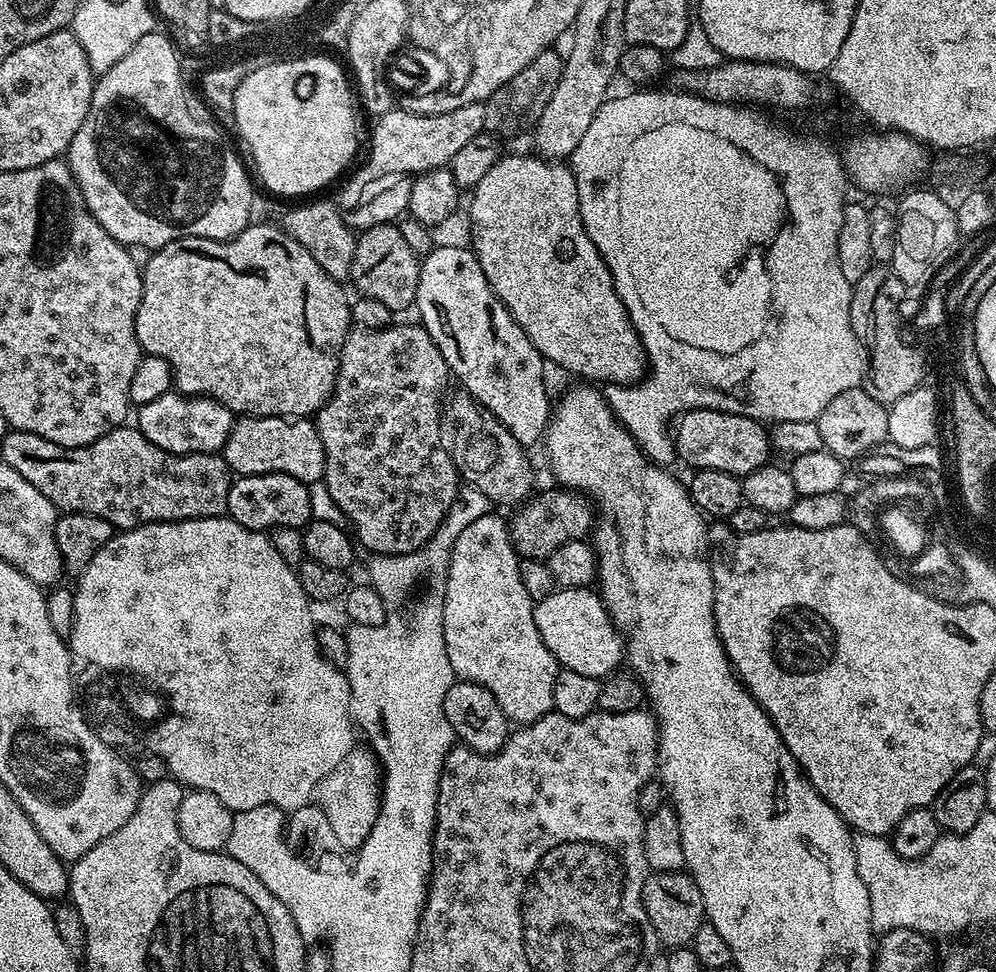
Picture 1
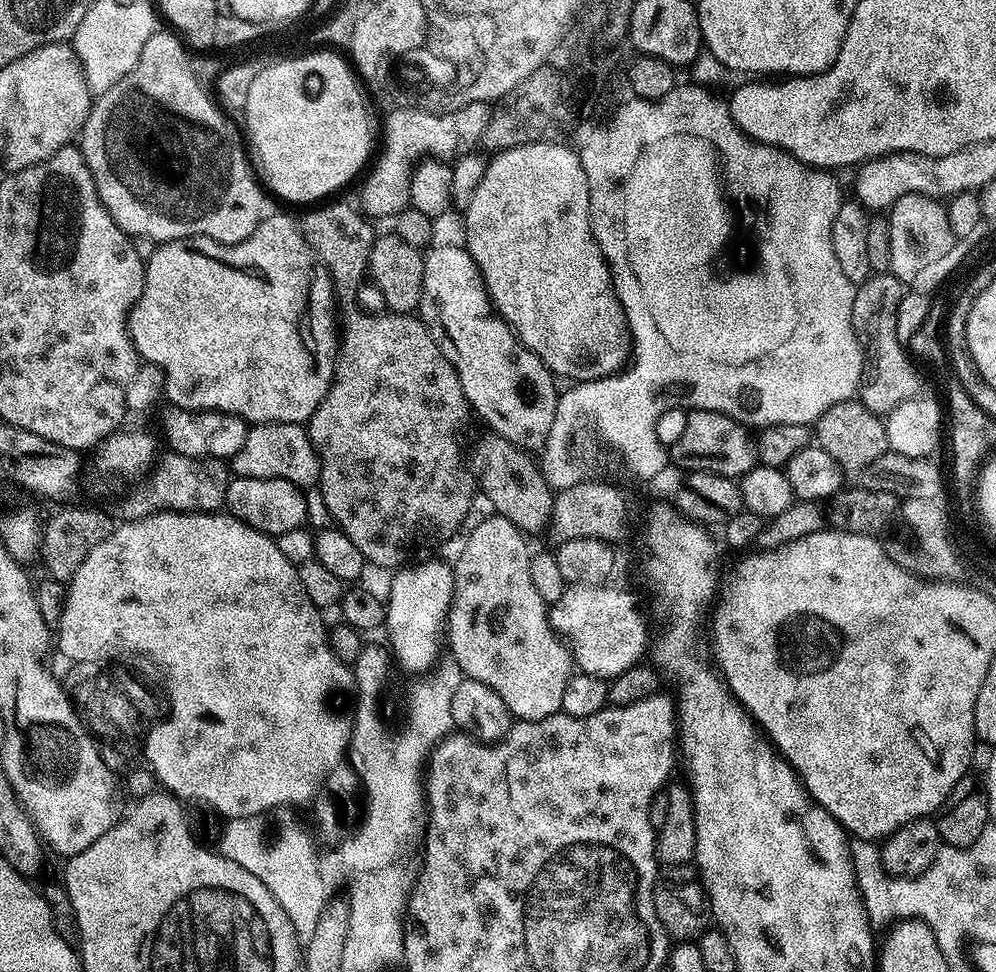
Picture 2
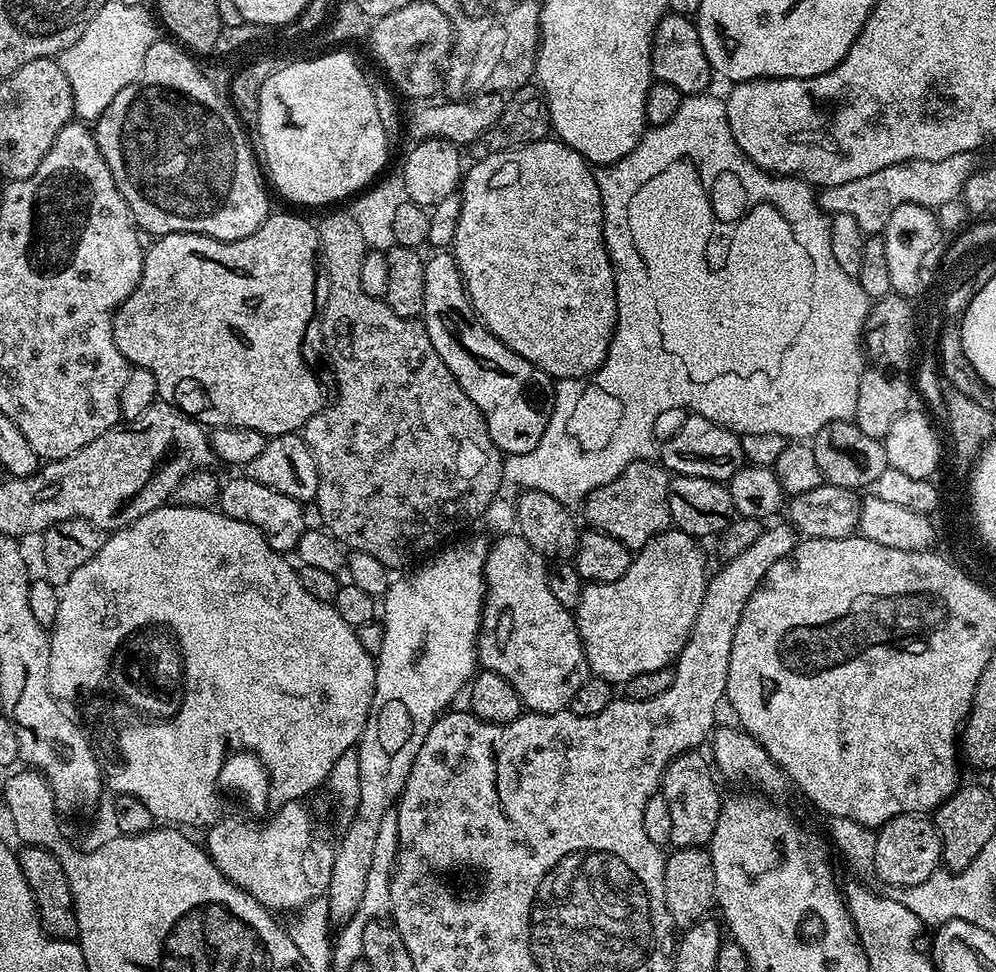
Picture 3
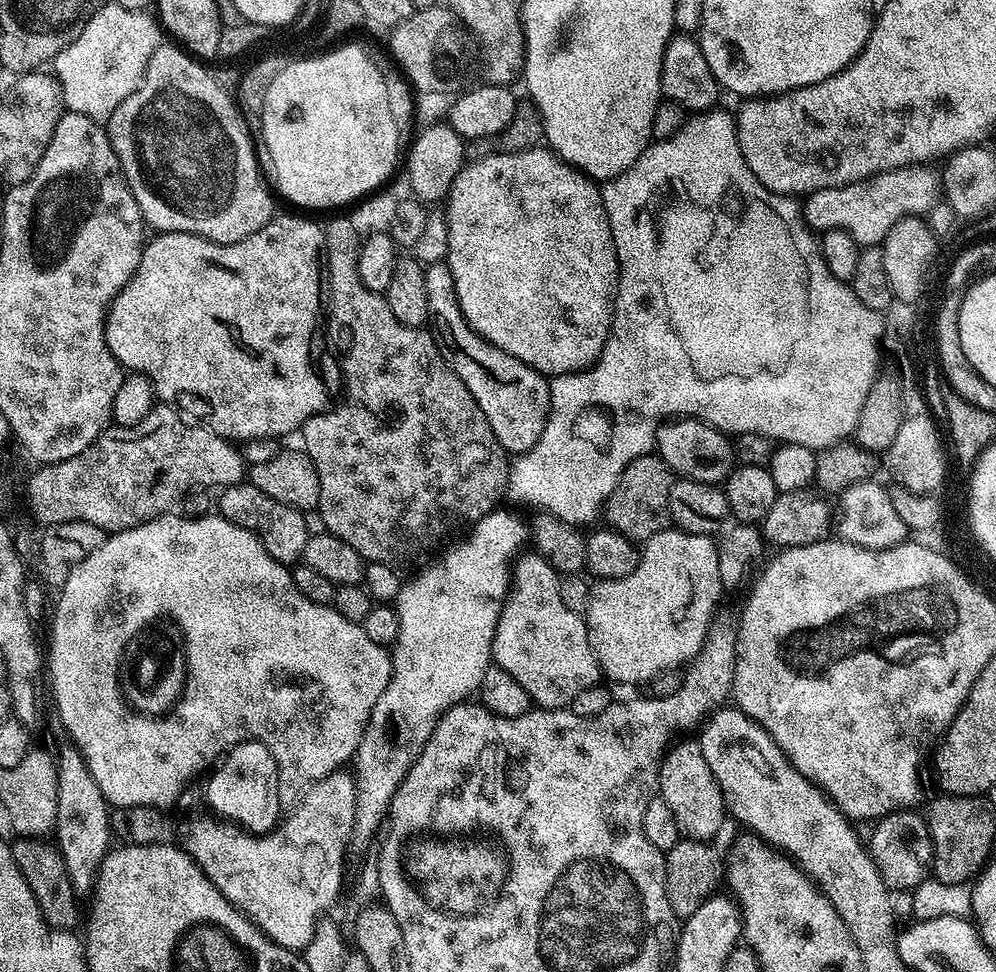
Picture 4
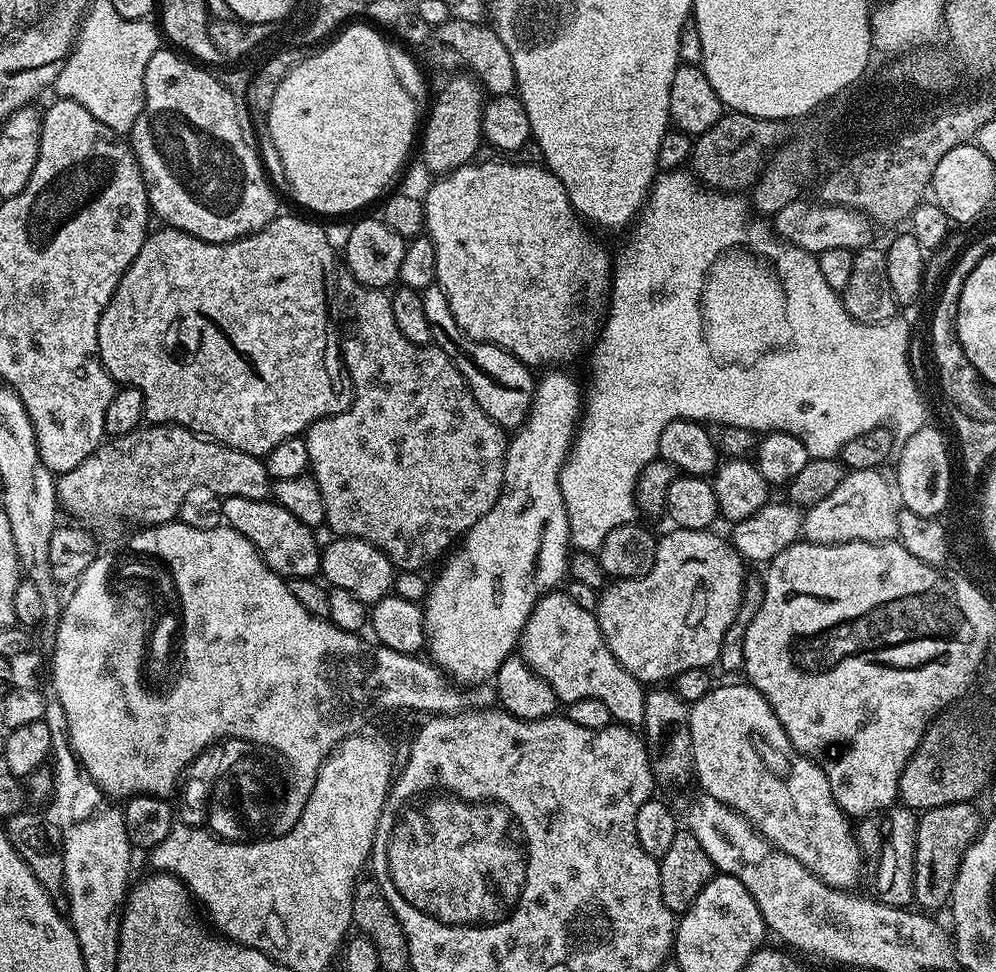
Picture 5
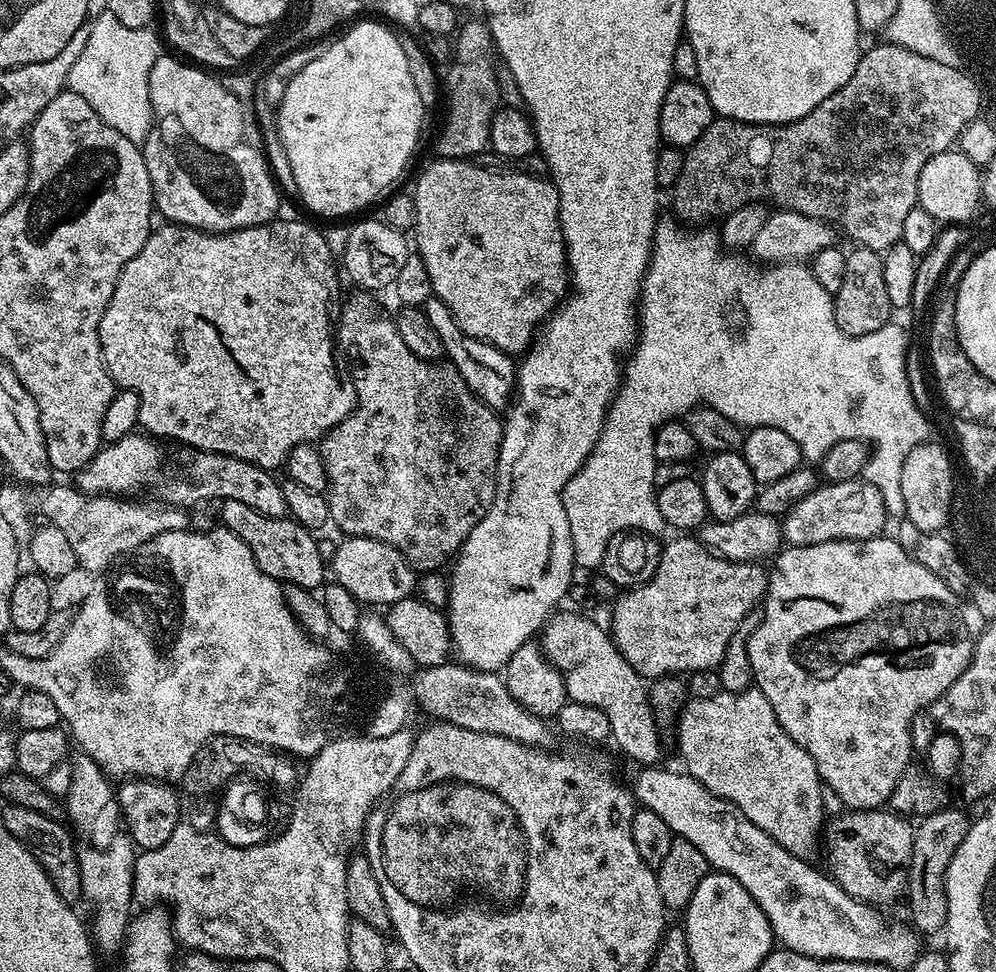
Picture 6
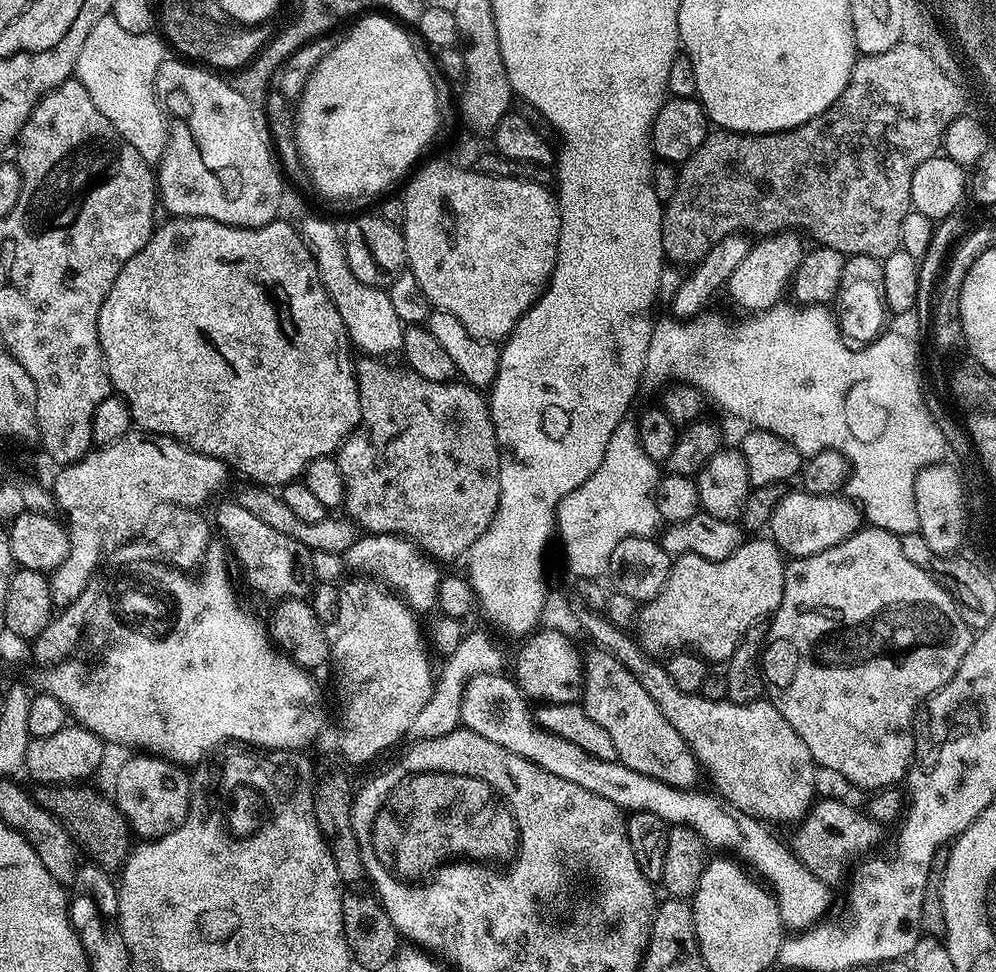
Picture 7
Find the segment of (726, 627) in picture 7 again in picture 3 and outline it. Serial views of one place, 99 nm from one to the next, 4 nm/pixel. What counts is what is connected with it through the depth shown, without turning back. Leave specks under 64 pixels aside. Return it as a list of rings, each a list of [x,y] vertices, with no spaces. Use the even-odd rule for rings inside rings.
[[[669,530],[667,532],[659,532],[654,538],[650,538],[650,542],[646,542],[644,548],[639,549],[632,557],[632,564],[628,568],[626,574],[622,574],[622,578],[618,578],[614,582],[606,582],[605,584],[585,583],[581,590],[581,600],[574,609],[576,617],[576,625],[578,626],[578,634],[582,638],[582,646],[584,653],[588,659],[588,671],[592,676],[602,678],[606,682],[610,682],[613,686],[624,686],[630,678],[638,678],[638,674],[646,674],[646,670],[662,670],[669,667],[675,661],[676,657],[686,646],[686,642],[692,633],[694,622],[698,618],[698,610],[702,606],[704,596],[708,592],[708,581],[710,579],[710,567],[708,568],[708,560],[704,557],[704,552],[700,549],[701,541],[695,536],[686,534],[679,530]]]

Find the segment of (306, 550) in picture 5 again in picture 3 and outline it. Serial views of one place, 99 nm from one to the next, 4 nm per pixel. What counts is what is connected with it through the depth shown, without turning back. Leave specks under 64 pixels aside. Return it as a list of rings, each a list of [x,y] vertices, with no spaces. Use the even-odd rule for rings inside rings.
[[[240,474],[233,480],[224,480],[218,493],[218,508],[224,515],[238,522],[246,522],[254,526],[270,542],[276,552],[295,553],[302,534],[306,531],[303,524],[304,505],[294,498],[286,498],[286,494],[278,494],[278,490],[270,490],[270,486],[262,486],[262,482],[254,482],[247,475]]]

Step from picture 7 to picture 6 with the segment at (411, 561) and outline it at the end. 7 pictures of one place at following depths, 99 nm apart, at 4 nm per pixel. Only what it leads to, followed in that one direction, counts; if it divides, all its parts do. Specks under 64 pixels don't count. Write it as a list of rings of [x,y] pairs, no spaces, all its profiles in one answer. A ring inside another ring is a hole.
[[[350,536],[337,543],[334,558],[330,561],[330,572],[336,575],[333,576],[335,583],[346,586],[346,590],[350,590],[350,594],[354,594],[354,598],[364,606],[397,604],[409,599],[418,588],[417,573],[399,550],[365,536]]]

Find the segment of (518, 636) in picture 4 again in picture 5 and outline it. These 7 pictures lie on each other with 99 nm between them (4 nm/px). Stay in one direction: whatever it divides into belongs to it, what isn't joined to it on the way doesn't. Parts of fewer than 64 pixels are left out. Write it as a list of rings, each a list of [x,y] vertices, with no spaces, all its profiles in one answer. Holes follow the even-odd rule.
[[[551,590],[537,600],[528,621],[520,631],[518,655],[534,674],[538,674],[538,678],[542,678],[552,687],[557,701],[570,705],[582,698],[598,698],[598,702],[603,702],[610,709],[613,721],[624,726],[643,725],[645,685],[635,680],[614,658],[610,646],[606,646],[602,638],[595,611],[578,606],[568,596],[567,591]]]

